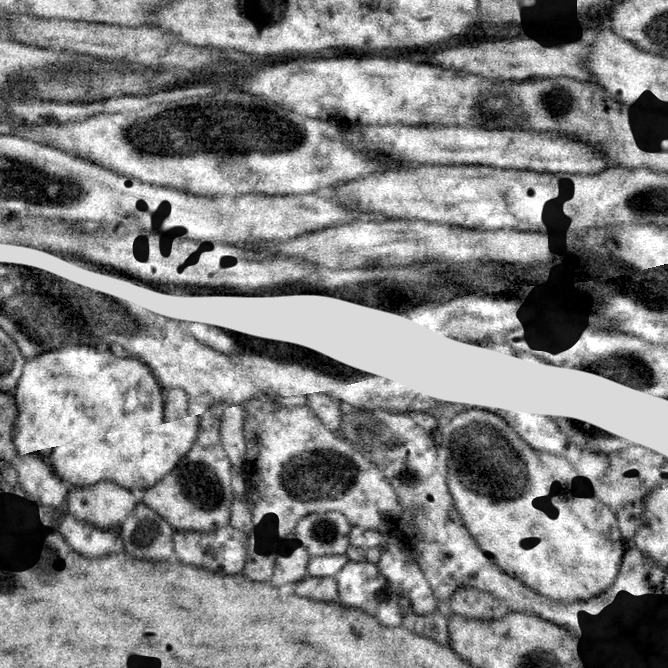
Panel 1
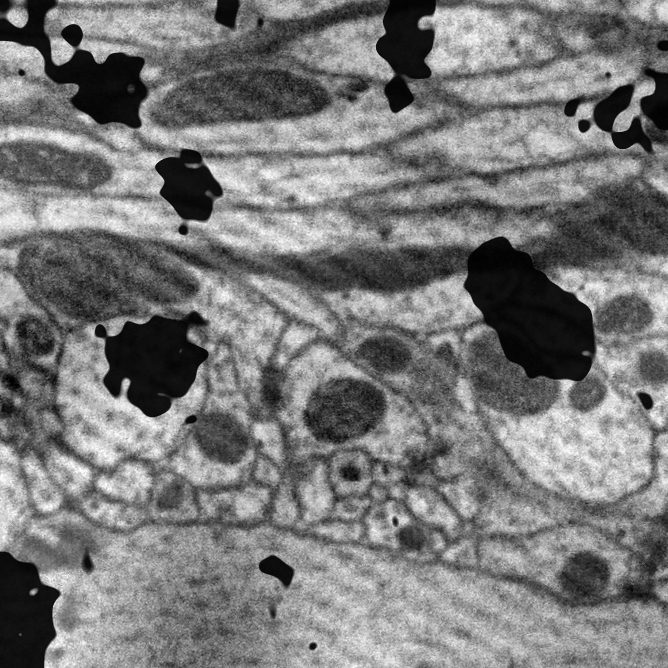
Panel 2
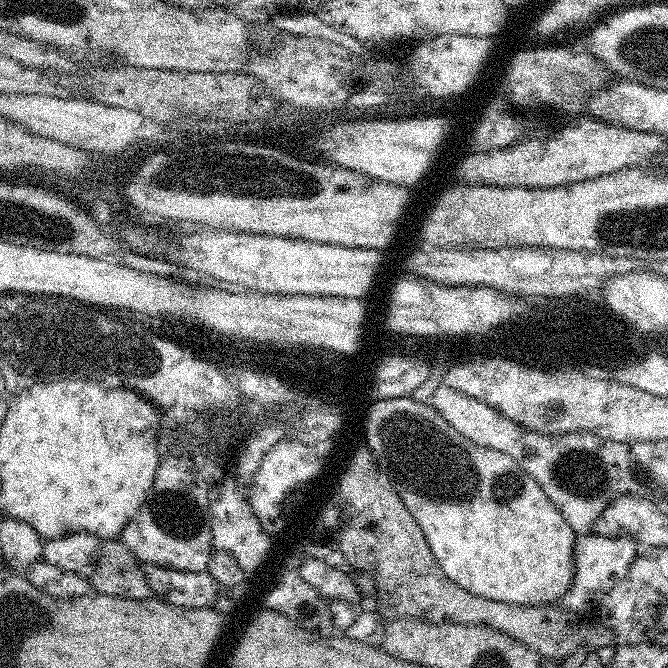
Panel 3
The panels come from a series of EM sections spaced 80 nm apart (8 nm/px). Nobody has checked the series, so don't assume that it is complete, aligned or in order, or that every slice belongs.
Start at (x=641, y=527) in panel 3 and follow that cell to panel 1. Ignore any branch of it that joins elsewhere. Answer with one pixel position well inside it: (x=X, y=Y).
(x=667, y=516)

